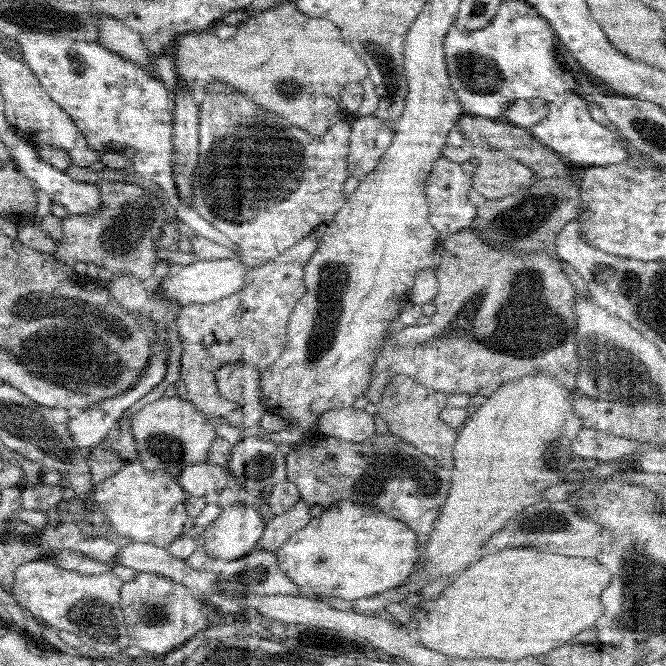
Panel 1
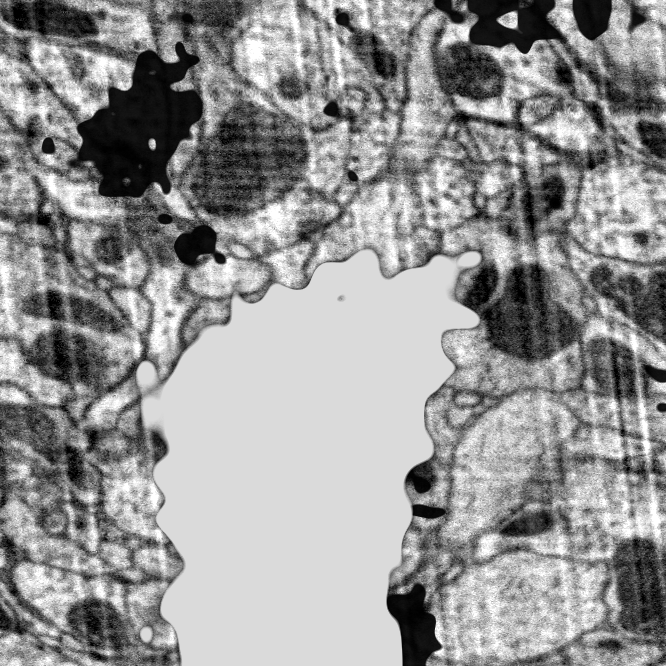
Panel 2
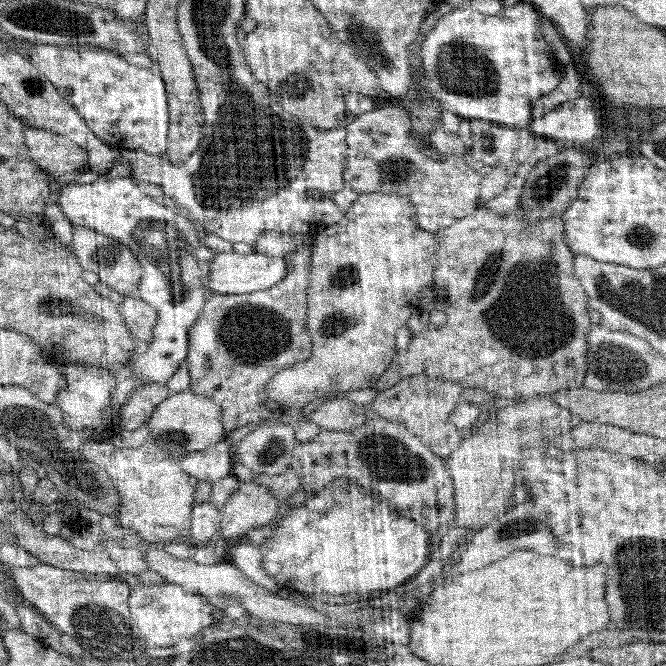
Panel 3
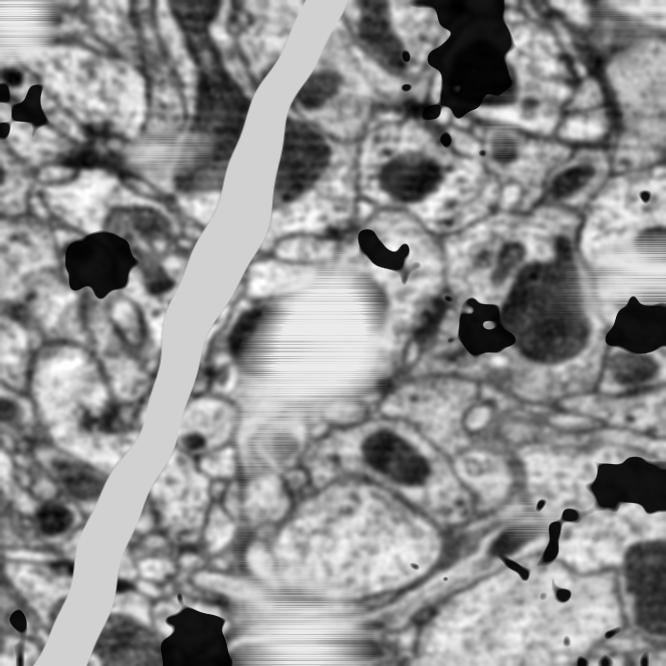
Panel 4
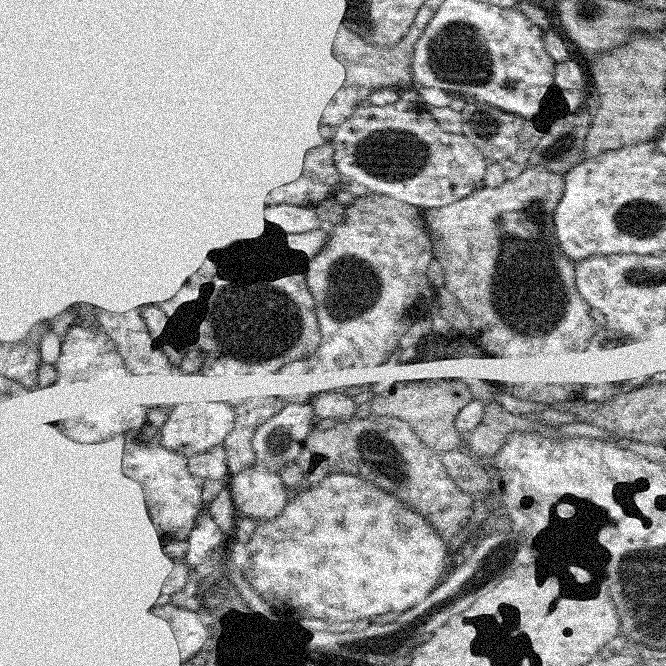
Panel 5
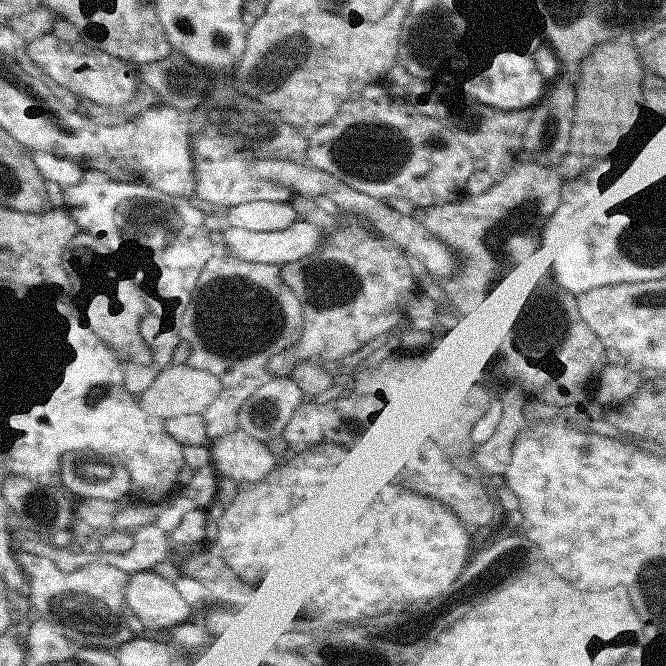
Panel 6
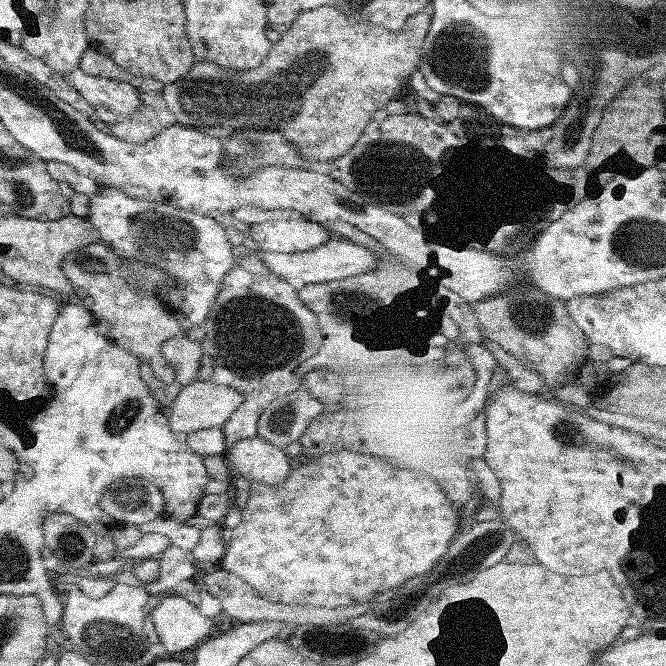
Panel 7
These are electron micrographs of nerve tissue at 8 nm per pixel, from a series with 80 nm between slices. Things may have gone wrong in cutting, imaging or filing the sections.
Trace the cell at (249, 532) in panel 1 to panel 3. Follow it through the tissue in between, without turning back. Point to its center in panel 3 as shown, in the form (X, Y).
(252, 505)

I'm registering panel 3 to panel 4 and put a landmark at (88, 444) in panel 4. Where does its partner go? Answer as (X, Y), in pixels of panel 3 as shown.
(110, 453)

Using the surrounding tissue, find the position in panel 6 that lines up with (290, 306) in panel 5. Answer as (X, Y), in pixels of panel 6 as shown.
(271, 302)

